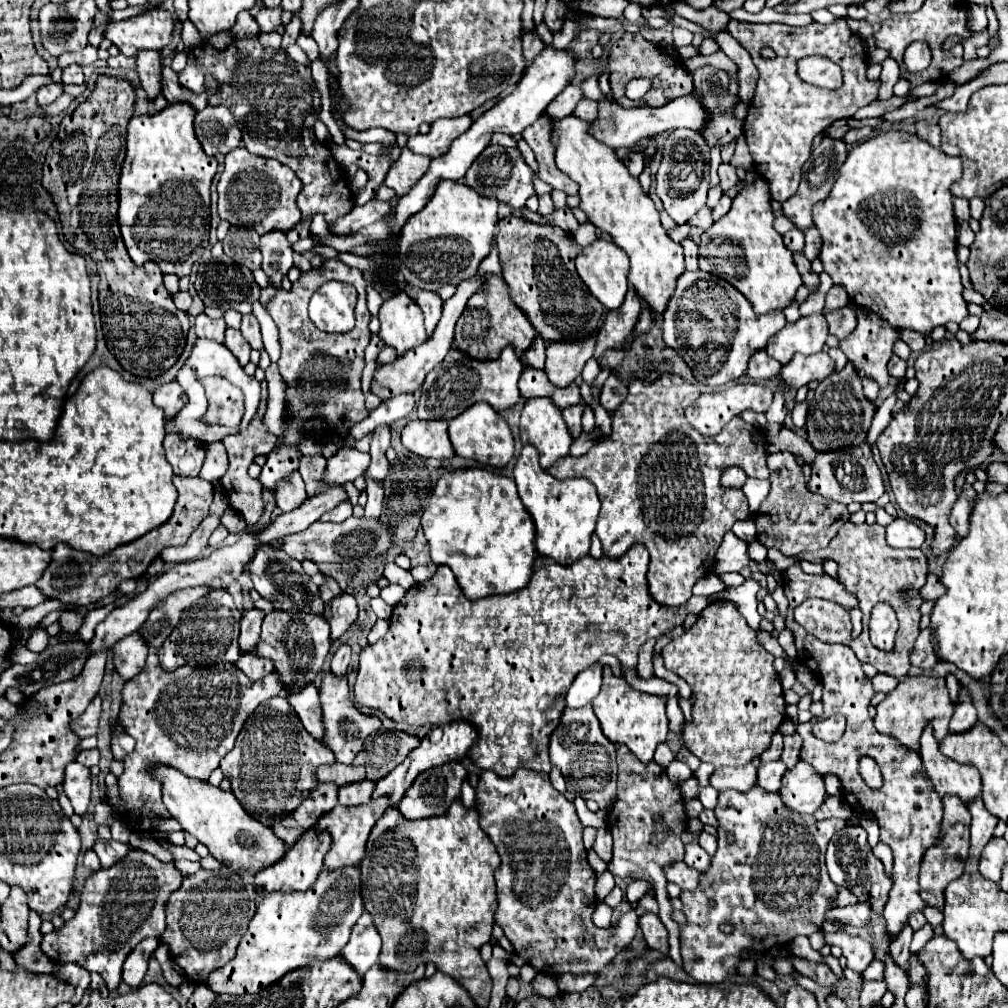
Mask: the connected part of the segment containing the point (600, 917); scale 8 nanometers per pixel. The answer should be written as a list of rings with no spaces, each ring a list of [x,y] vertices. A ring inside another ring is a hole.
[[[598,901],[598,905],[596,905],[596,911],[594,911],[594,925],[600,925],[600,927],[610,927],[612,923],[612,913],[614,913],[614,909],[606,903],[606,901]]]

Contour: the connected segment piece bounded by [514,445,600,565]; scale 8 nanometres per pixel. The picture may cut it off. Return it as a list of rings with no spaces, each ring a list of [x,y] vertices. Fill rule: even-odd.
[[[524,445],[520,457],[514,467],[514,481],[518,485],[518,495],[524,507],[530,511],[536,525],[536,551],[540,555],[552,557],[560,565],[570,565],[580,557],[588,555],[590,537],[594,533],[594,525],[600,511],[600,499],[584,477],[574,477],[566,481],[558,481],[538,463],[538,451],[534,445]]]

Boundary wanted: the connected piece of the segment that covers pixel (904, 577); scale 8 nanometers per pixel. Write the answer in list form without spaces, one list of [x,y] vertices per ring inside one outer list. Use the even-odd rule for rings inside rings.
[[[846,521],[838,535],[834,537],[829,545],[816,552],[804,552],[797,556],[801,561],[812,561],[814,563],[824,562],[825,560],[834,559],[840,563],[840,581],[856,593],[862,609],[863,630],[860,636],[850,642],[850,647],[856,654],[856,657],[862,663],[874,665],[880,673],[892,675],[892,677],[906,677],[910,669],[910,653],[914,649],[914,641],[920,633],[920,605],[922,605],[922,595],[920,589],[926,583],[928,575],[928,559],[922,553],[922,549],[894,549],[886,543],[886,527],[884,525],[856,525],[852,521]],[[822,550],[822,551],[821,551]],[[876,603],[890,603],[894,611],[898,613],[900,629],[896,635],[896,643],[892,651],[882,651],[872,645],[869,637],[869,621],[872,607]]]

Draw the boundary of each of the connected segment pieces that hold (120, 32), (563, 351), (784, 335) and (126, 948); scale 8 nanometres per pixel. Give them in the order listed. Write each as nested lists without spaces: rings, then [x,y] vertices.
[[[146,9],[124,21],[110,21],[104,37],[110,39],[124,55],[136,55],[138,49],[164,49],[174,31],[174,21],[166,9]]]
[[[588,335],[586,339],[568,343],[554,341],[554,345],[546,347],[546,373],[550,381],[558,387],[566,387],[574,383],[574,379],[582,373],[586,361],[594,355],[596,335]]]
[[[820,315],[800,317],[796,323],[788,323],[766,345],[766,353],[780,363],[788,363],[794,353],[812,355],[822,351],[828,337],[828,323]]]
[[[130,849],[126,857],[108,869],[94,871],[84,885],[76,915],[60,929],[44,935],[42,951],[54,961],[74,961],[88,971],[96,971],[114,991],[120,985],[126,955],[144,939],[160,937],[166,929],[166,901],[180,889],[182,873],[174,861],[164,863],[148,851]]]

